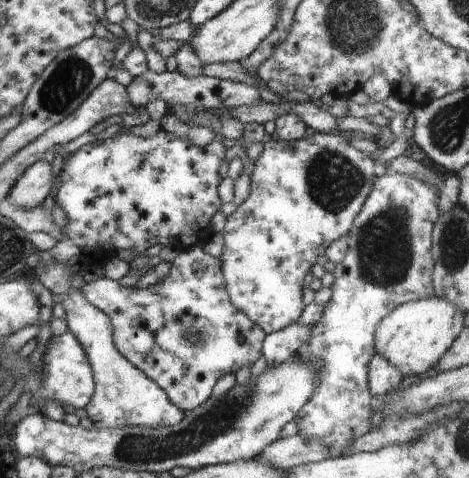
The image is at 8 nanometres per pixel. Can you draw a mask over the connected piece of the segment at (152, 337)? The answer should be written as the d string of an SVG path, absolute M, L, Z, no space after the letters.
M200 244L178 252L168 274L149 287L124 287L118 280L101 277L84 283L80 291L88 303L108 315L114 347L120 355L159 385L168 399L185 413L194 411L212 395L212 389L220 377L236 375L240 369L252 367L262 355L266 334L232 305L226 291L220 258L206 253Z

